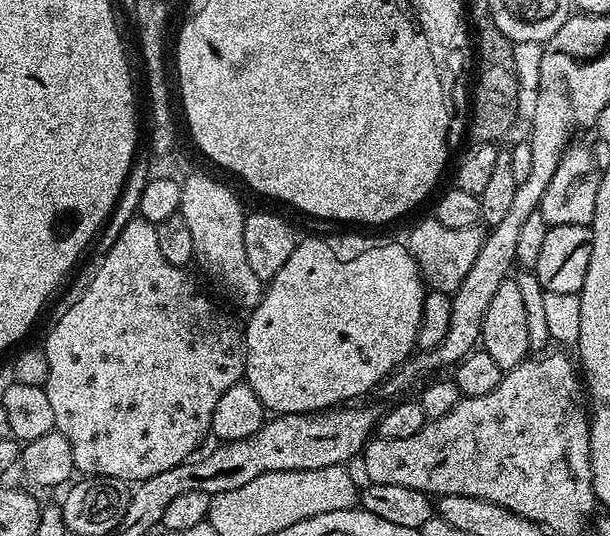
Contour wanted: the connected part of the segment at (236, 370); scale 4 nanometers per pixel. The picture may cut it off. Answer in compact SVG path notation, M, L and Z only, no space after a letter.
M134 216L119 232L119 240L111 244L106 254L100 255L97 271L83 296L67 308L56 319L58 322L49 330L43 341L43 349L47 356L49 371L44 387L47 400L51 400L51 409L55 411L55 429L67 436L67 444L71 444L74 471L85 476L99 478L117 478L126 484L136 484L151 476L159 476L159 472L167 472L167 468L175 468L180 462L190 461L198 453L197 445L210 433L211 416L215 412L215 404L223 397L223 392L245 377L245 335L240 325L236 326L223 311L193 283L188 269L172 266L163 260L163 252L159 252L157 227L147 219Z

